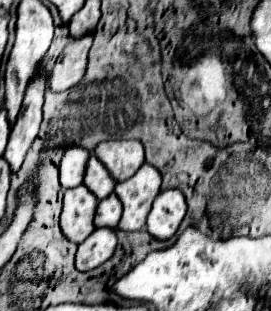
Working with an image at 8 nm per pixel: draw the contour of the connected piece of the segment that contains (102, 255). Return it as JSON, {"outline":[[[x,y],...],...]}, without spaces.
{"outline":[[[98,228],[94,230],[80,246],[76,252],[76,268],[80,272],[94,270],[102,266],[116,250],[116,232],[112,228]]]}

